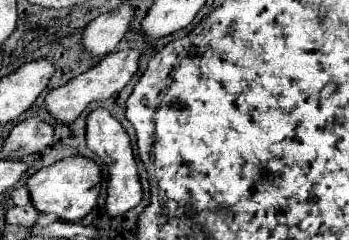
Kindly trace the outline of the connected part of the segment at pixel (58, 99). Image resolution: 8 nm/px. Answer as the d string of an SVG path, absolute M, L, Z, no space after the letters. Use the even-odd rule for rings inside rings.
M127 48L127 50L121 50L121 52L111 52L107 56L103 56L93 68L89 68L87 72L71 78L65 86L59 86L55 90L51 90L47 96L45 96L45 104L47 104L47 110L63 124L71 124L85 108L89 102L95 102L95 100L107 100L111 98L115 92L119 92L129 80L131 76L137 72L139 68L139 58L141 58L141 50L137 48Z

